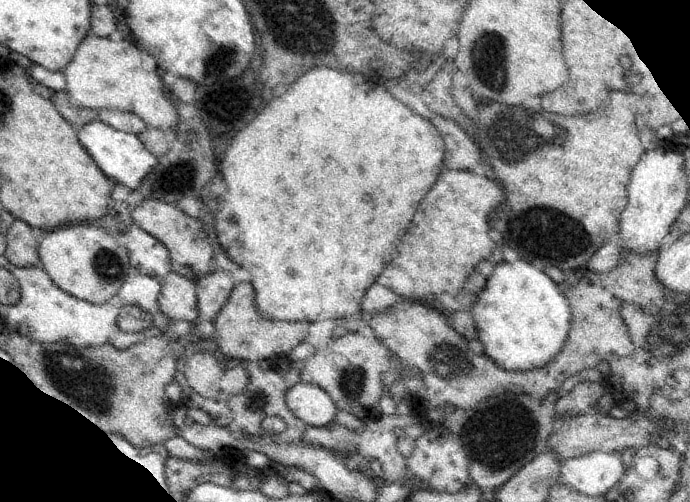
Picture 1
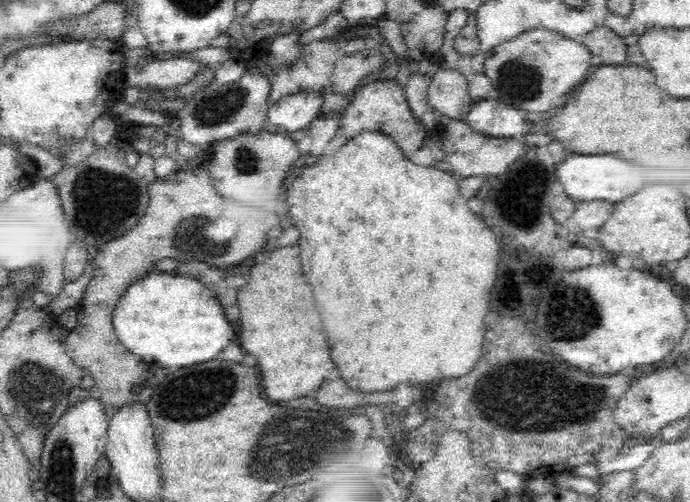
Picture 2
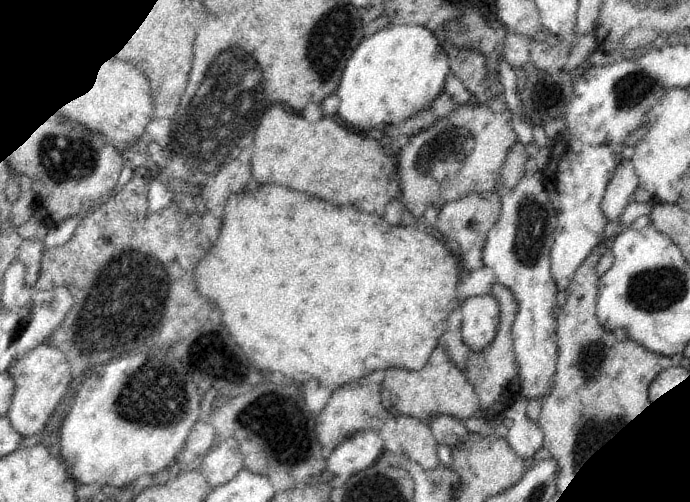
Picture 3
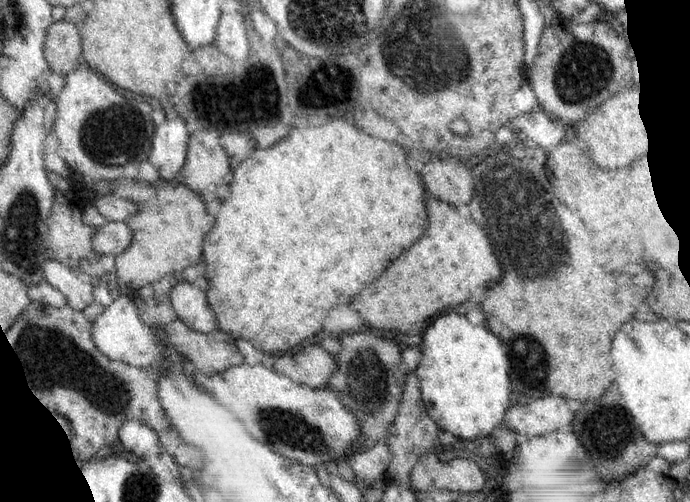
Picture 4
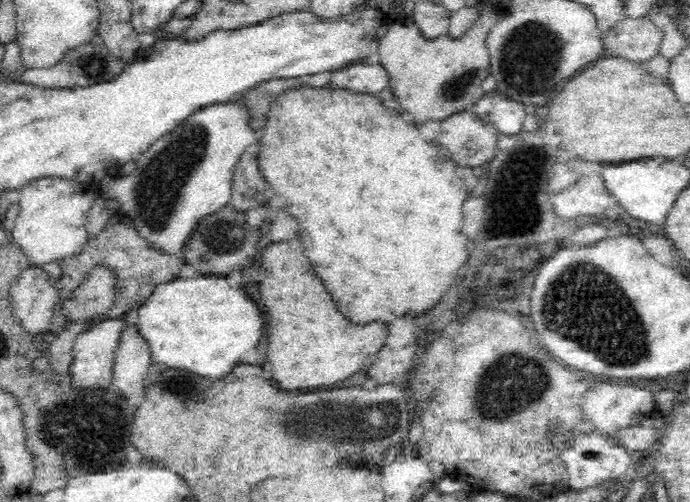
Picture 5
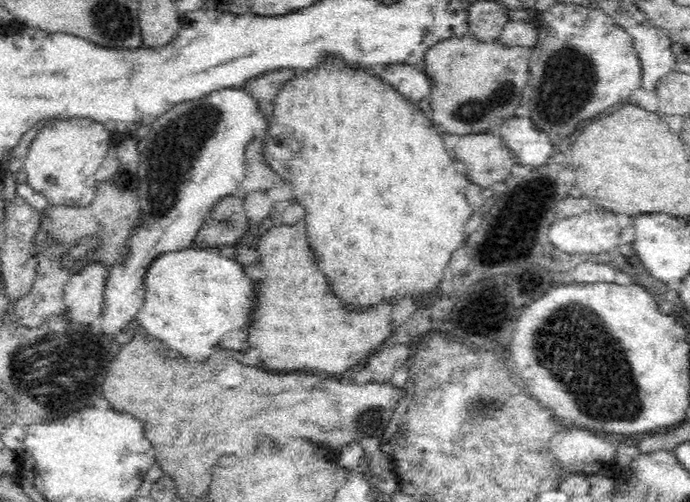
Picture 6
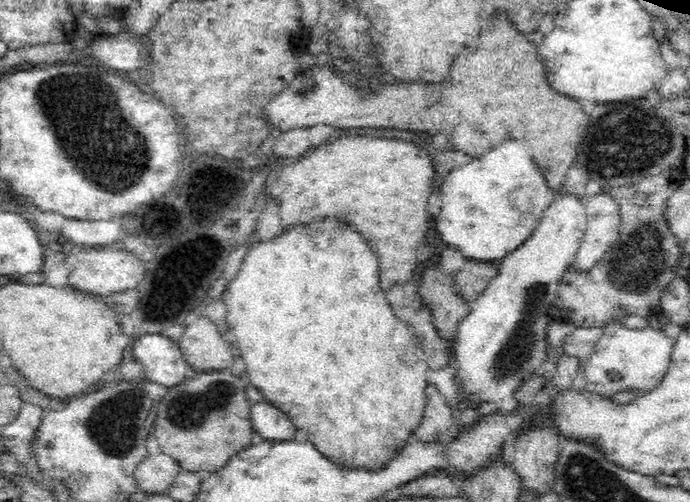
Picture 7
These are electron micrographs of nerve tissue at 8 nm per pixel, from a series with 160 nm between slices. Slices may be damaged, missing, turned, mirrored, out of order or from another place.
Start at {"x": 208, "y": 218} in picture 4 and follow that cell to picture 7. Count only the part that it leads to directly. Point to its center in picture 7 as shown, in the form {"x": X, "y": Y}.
{"x": 201, "y": 422}

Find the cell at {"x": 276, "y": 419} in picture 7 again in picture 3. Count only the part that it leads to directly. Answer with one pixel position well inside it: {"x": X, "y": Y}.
{"x": 479, "y": 322}

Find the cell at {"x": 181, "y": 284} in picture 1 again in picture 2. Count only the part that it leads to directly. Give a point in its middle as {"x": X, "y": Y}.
{"x": 448, "y": 92}

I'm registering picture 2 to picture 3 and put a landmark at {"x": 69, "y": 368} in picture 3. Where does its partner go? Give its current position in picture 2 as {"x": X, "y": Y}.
{"x": 609, "y": 394}

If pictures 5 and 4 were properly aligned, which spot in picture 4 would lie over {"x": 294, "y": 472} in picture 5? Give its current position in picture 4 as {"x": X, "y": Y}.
{"x": 571, "y": 234}

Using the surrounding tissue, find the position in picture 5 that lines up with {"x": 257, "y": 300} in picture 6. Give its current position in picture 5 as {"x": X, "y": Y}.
{"x": 267, "y": 315}

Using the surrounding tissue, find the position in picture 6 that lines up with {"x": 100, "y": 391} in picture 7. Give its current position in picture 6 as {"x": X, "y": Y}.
{"x": 588, "y": 109}

